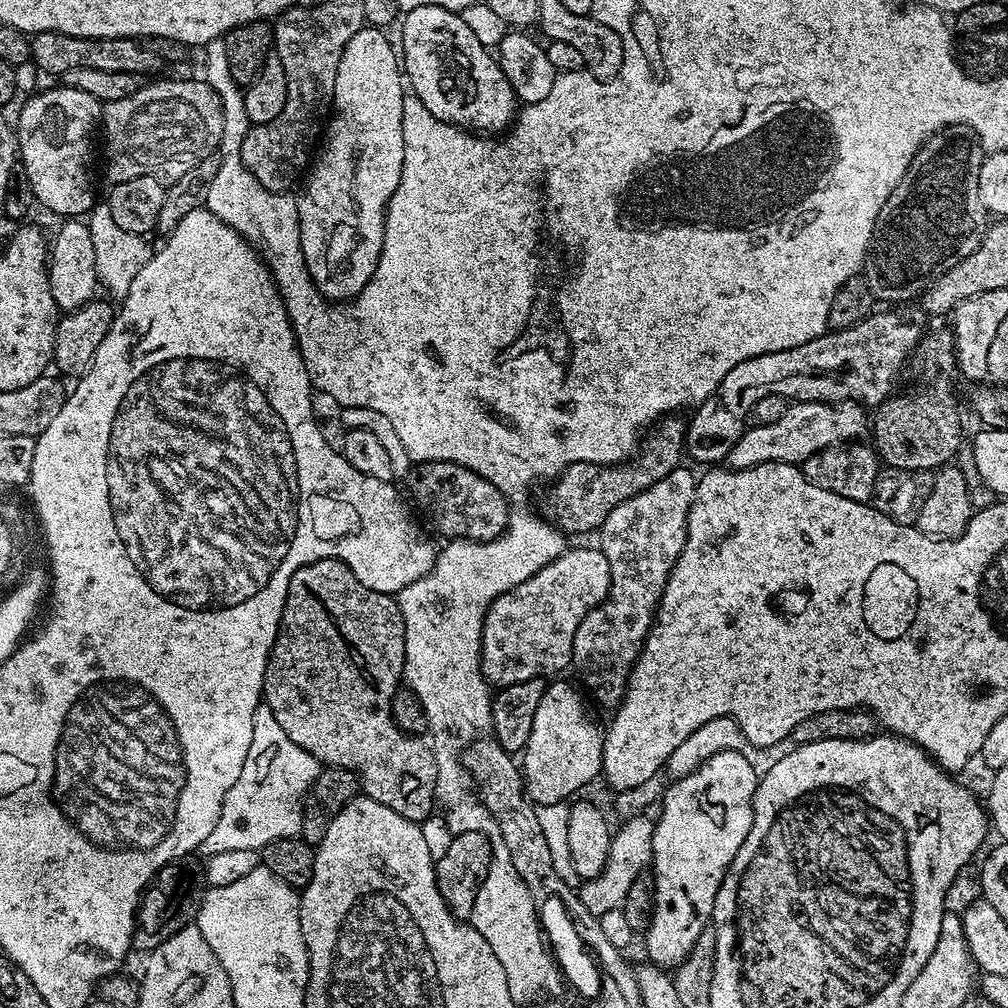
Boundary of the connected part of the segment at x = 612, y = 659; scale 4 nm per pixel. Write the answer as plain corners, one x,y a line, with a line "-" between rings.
687,466
675,468
654,486
617,506
598,530
598,547
606,554
606,562
610,566
610,590
607,598
597,608
591,608
586,618
582,618
574,634
571,667
576,668
581,682
590,691
605,696
606,699
612,700
611,702
619,702
624,698
628,676
632,673
641,650
644,649
644,639
652,629
656,607
660,604
660,595
664,593
668,575
684,549
688,533
688,515
697,483
697,477
692,477
692,472

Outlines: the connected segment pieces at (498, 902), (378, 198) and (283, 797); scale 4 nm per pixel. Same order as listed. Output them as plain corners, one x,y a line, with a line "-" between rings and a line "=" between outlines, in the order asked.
520,510
518,512
513,511
511,515
509,515
507,529
498,537
497,540
491,540
485,544
479,544
473,540
454,540
445,543
445,548
441,547
439,549
436,558
436,565
433,566
431,572
428,572
421,580
414,582
410,586
406,586
400,593
398,593
398,603
400,605
400,609
402,610
404,633
406,634
406,654
404,655
404,675
402,680
406,685
406,688
408,684
409,690
412,691
418,699
420,699
420,708
424,711
425,718
428,719
429,730
432,731
430,740
434,745
436,765
438,766
438,778
436,779
436,800
438,801
439,807
440,804
444,807
444,809
442,809
442,815
449,824
449,829
452,833
482,832
492,841
492,861
488,867
486,878
478,890
478,898
474,900
474,910
472,911
470,923
472,927
478,930
478,934
482,934
482,938
486,938
486,942
490,942
490,950
494,950
494,954
497,956
498,962
502,962
502,970
506,970
506,978
508,979
508,985
510,986
510,994
518,1006
524,1006
524,1004
530,1003
535,996
541,995
540,997
543,997
545,994
555,993
552,991
554,991
559,984
562,984
561,970
557,967
557,963
553,959
552,952
546,947
545,937
542,935
540,927
537,901
534,899
532,892
526,886
526,882
522,882
522,877
519,876
518,870
514,870
514,862
510,862
510,850
506,850
506,842
502,840
502,834
498,830
498,826
494,822
494,818
486,811
486,809
484,809
484,805
480,803
479,799
472,797
471,800
471,798
468,797
467,788
470,788
470,780
465,773
463,764
460,763
459,755
456,755
456,753
459,753
465,746
471,745
468,743
470,743
472,739
475,741
481,734
487,733
492,726
492,698
494,692
488,681
484,679
484,675
480,669
482,626
484,625
486,614
488,613
488,607
491,606
499,596
506,594
510,590
514,590
514,586
518,586
522,582
526,582
526,578
530,578
536,574
538,570
542,570
542,566
546,566
550,562
554,562
554,558
558,558
564,551
566,551
566,543
564,544
564,540
566,540
565,533
553,528
543,516
537,514
535,511
532,512
526,512
524,510
=
365,26
354,34
354,38
350,38
350,42
346,42
342,62
338,62
338,78
334,78
334,98
326,124
328,141
324,149
322,144
320,157
318,152
307,173
308,189
304,192
304,200
302,196
298,203
300,249
304,265
308,267
308,275
316,288
332,302
351,300
370,282
384,241
384,215
402,178
402,102
406,84
402,79
402,64
397,49
393,41
392,44
388,41
386,33
379,27
=
261,702
254,714
254,738
250,738
250,754
246,754
242,774
238,774
238,782
230,786
220,813
224,820
248,820
252,828
300,828
304,795
321,770
321,764
313,756
286,738
286,730
278,726
267,704

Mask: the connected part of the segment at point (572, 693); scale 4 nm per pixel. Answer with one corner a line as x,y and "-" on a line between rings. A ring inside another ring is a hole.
558,681
545,687
530,738
520,756
525,795
538,806
567,801
568,796
597,779
603,771
603,731
592,724
581,694
572,685

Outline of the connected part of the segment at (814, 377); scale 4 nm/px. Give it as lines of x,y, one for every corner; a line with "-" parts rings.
873,311
862,322
849,328
825,331
823,336
790,350
778,350
738,362
726,378
691,413
684,434
687,455
704,466
727,461
734,442
744,432
748,415
761,398
778,394
792,402
809,400
837,405
843,400
865,406
879,406
893,395
900,371
905,371
912,351
920,342
922,329
896,312

